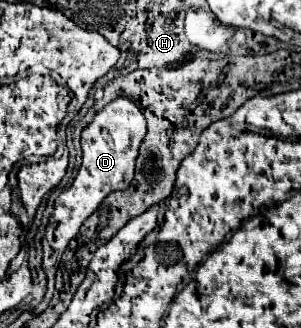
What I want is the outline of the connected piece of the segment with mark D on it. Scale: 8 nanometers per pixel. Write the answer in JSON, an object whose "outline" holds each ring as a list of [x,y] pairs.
{"outline":[[[117,98],[111,104],[107,104],[93,122],[83,130],[81,134],[81,148],[83,148],[83,164],[73,180],[73,184],[59,194],[55,200],[55,210],[49,220],[49,228],[45,230],[45,236],[41,240],[43,246],[43,270],[47,274],[47,292],[43,302],[35,308],[37,312],[43,312],[55,292],[55,272],[59,268],[61,256],[67,250],[67,244],[79,234],[81,224],[101,206],[101,202],[115,190],[127,190],[133,172],[135,172],[135,160],[139,156],[139,146],[145,140],[147,134],[147,122],[139,108],[127,100]]]}

